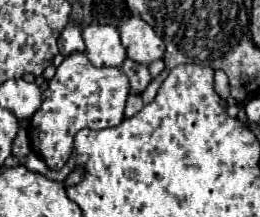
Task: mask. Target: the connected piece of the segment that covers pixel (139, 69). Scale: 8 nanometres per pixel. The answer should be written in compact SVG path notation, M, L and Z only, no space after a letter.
M129 58L123 62L123 72L129 78L131 94L141 94L147 88L147 84L151 82L151 74L149 74L147 66L137 64L137 62L129 60Z

